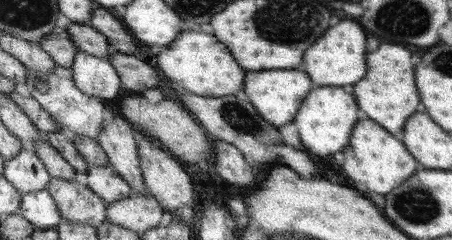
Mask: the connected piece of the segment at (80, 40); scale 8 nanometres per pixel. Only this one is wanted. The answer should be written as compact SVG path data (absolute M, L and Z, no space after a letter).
M72 22L70 25L66 25L65 30L79 51L106 59L114 52L109 49L106 36L98 33L88 23L77 24Z

